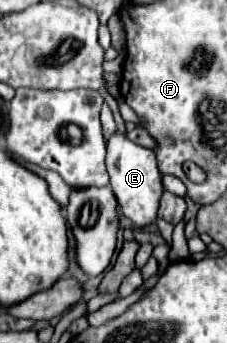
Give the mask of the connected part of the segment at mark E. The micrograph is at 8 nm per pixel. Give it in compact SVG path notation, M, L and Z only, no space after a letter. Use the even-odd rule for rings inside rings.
M118 130L108 138L106 148L108 148L106 166L108 166L108 174L110 174L110 186L112 186L112 192L118 200L120 210L138 228L152 224L156 220L158 200L164 190L162 188L162 174L156 166L156 154L144 146L138 146L136 142L132 142L126 134L122 134Z

